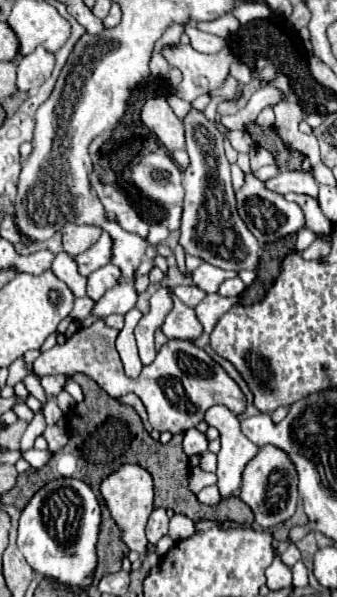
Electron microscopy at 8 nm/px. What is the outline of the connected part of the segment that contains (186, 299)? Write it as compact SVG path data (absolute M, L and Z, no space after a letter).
M197 285L178 286L174 292L189 307L197 307L206 296L206 293L201 291Z

